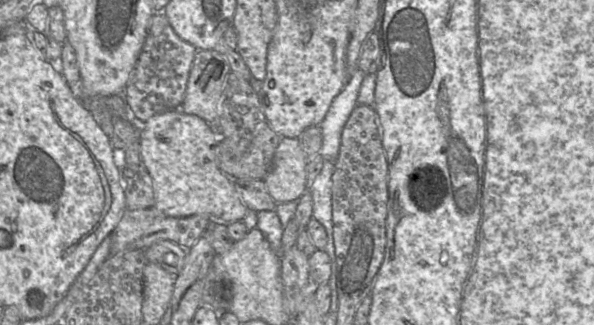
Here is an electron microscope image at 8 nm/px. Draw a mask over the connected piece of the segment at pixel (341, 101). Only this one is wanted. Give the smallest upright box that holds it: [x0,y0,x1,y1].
[320,69,365,162]

